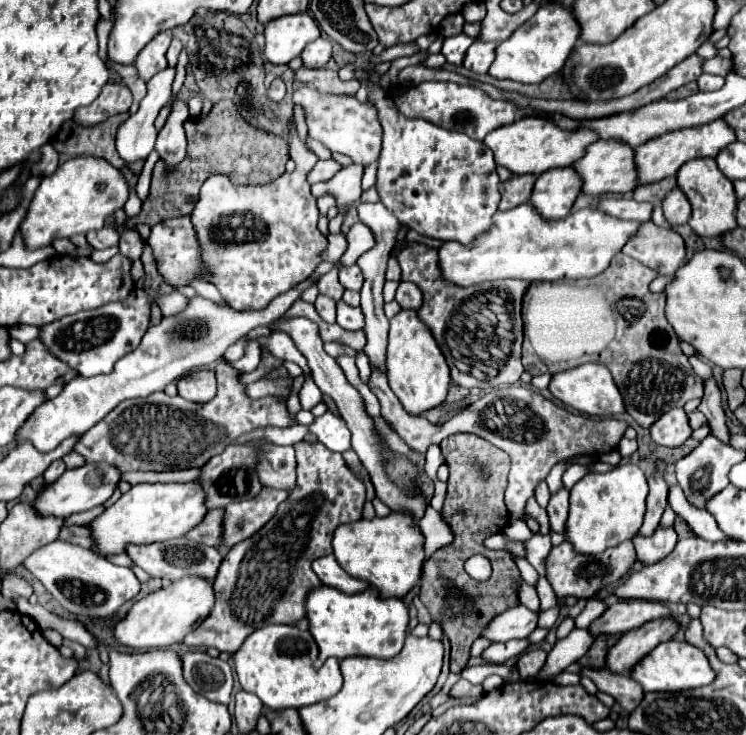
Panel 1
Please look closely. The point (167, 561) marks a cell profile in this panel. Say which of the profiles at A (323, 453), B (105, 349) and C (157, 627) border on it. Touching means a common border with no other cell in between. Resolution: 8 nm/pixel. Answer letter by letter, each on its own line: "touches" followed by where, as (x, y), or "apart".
A: touches (219, 566)
B: apart
C: touches (191, 575)

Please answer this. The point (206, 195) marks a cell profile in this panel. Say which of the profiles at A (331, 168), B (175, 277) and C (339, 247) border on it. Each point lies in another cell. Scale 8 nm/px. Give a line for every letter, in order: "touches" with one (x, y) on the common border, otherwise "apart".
A: touches (309, 172)
B: touches (197, 242)
C: touches (324, 249)

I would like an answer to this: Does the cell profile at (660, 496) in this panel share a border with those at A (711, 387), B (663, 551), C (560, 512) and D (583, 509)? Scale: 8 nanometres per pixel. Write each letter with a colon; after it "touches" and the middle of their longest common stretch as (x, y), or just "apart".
A: apart
B: touches (650, 534)
C: apart
D: touches (645, 505)

